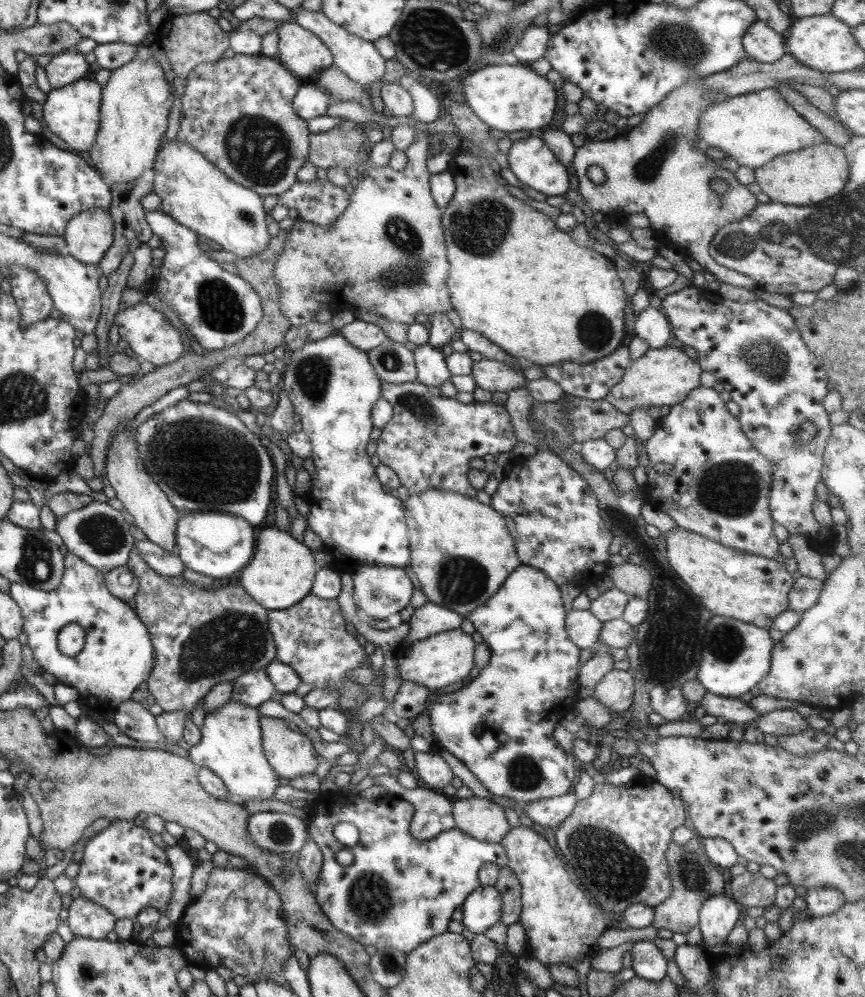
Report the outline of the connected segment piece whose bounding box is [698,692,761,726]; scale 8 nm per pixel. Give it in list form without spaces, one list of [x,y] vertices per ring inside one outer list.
[[[707,692],[698,704],[704,708],[705,715],[711,715],[716,717],[718,721],[734,723],[739,726],[750,724],[758,716],[761,716],[748,703]]]

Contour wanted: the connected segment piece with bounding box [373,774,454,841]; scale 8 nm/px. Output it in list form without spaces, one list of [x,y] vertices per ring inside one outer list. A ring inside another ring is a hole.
[[[388,774],[373,779],[375,785],[383,786],[386,792],[413,807],[414,813],[407,827],[409,833],[417,840],[428,841],[430,838],[435,838],[441,830],[453,828],[452,799],[442,792],[422,785],[407,790],[397,782],[395,776]]]

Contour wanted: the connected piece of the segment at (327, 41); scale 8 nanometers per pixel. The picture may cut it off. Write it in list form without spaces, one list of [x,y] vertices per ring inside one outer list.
[[[295,8],[294,21],[309,32],[313,33],[329,49],[332,56],[331,66],[337,67],[349,80],[355,81],[368,94],[372,82],[381,80],[384,58],[375,50],[372,42],[367,42],[354,34],[349,34],[341,26],[333,24],[321,11],[309,11]]]

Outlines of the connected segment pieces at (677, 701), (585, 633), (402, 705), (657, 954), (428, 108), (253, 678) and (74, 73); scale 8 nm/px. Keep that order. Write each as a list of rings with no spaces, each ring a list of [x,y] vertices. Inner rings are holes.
[[[656,684],[650,686],[647,694],[649,695],[648,711],[663,717],[664,722],[681,721],[687,701],[680,689],[677,687],[665,688]]]
[[[569,610],[565,614],[564,632],[580,650],[595,646],[601,626],[602,623],[588,610]]]
[[[402,681],[393,698],[391,718],[413,721],[425,709],[429,695],[427,687]]]
[[[635,941],[631,946],[631,968],[635,976],[650,981],[660,981],[666,977],[667,960],[652,941]]]
[[[406,73],[399,78],[401,85],[413,99],[414,112],[411,114],[421,123],[431,123],[442,116],[441,106],[428,90],[420,86],[415,78]]]
[[[264,670],[249,671],[233,680],[229,700],[257,709],[257,706],[271,699],[274,693]]]
[[[71,49],[52,56],[49,63],[44,66],[50,88],[61,88],[82,79],[89,68],[83,56],[84,54],[79,51]]]

